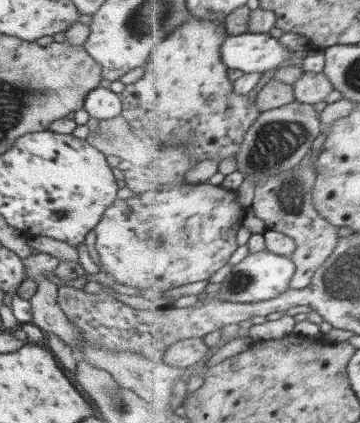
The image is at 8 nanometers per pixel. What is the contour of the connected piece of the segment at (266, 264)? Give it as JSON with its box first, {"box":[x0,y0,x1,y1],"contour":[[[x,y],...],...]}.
{"box":[218,249,297,303],"contour":[[[264,249],[249,254],[223,281],[223,288],[218,291],[219,297],[225,301],[237,303],[257,303],[275,300],[277,295],[291,288],[290,283],[295,275],[297,266],[291,256],[277,255]]]}

